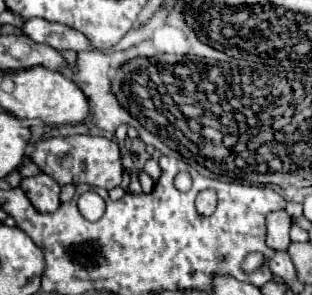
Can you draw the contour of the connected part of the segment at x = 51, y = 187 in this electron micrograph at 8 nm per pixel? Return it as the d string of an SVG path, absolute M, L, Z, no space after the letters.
M46 174L24 178L20 188L38 212L56 212L60 206L60 186Z

